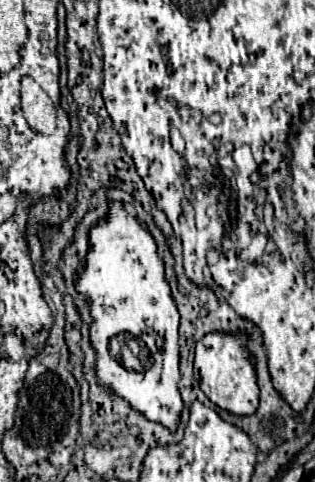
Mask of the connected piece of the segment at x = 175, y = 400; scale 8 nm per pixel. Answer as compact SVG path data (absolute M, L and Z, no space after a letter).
M118 201L111 202L107 223L95 225L89 239L91 247L87 253L87 267L79 271L77 291L89 295L91 301L91 341L97 351L97 379L101 385L111 387L115 395L127 399L131 407L141 411L149 421L165 423L167 429L175 431L183 409L179 393L179 311L171 297L169 283L165 281L165 269L157 253L157 245L143 225L137 219L131 219L123 203Z

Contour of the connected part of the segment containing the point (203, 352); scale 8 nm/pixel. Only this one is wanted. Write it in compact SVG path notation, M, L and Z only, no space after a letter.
M207 333L195 345L195 381L201 391L215 403L217 407L233 413L233 415L253 415L259 405L259 387L253 371L253 361L249 353L243 349L245 339L241 335L231 337L223 333Z

